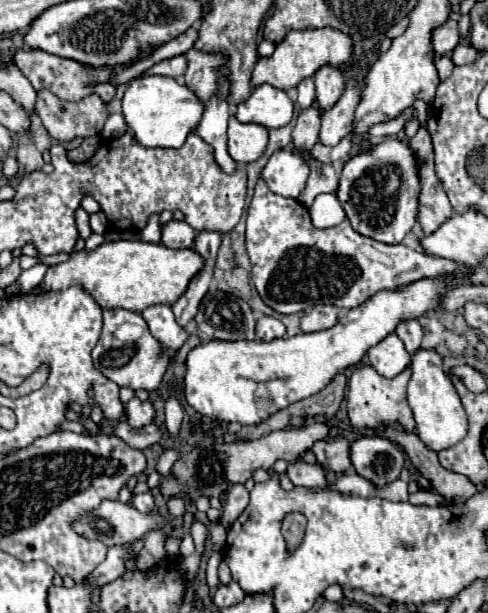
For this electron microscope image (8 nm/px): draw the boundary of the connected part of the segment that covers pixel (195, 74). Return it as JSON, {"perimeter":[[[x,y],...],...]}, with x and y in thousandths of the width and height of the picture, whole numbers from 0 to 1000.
{"perimeter":[[[387,80],[379,90],[387,96],[387,109],[383,109],[383,119],[379,119],[379,135],[420,168],[420,188],[412,191],[412,201],[400,214],[420,233],[428,233],[436,240],[436,253],[441,253],[441,263],[453,272],[453,279],[482,282],[486,266],[465,250],[465,194],[473,188],[473,175],[461,165],[461,158],[469,152],[469,132],[461,126],[465,113],[457,113],[457,90],[449,90],[449,86],[424,90],[424,86],[412,86],[412,83],[400,83],[400,80]]]}

